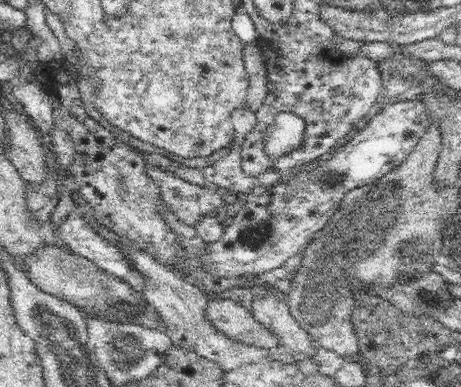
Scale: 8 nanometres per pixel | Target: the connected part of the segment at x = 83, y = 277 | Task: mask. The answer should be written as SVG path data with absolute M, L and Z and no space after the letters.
M45 243L24 257L22 269L39 291L50 293L74 305L85 316L95 316L111 323L142 325L145 329L155 329L163 324L160 314L141 292L133 290L116 275L108 274L90 259L71 252L68 247L60 248L55 243Z

